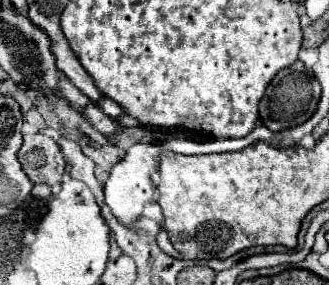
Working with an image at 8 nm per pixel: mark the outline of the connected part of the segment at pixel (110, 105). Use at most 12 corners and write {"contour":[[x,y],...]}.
{"contour":[[112,99],[98,101],[98,107],[104,107],[110,117],[126,115]]}

